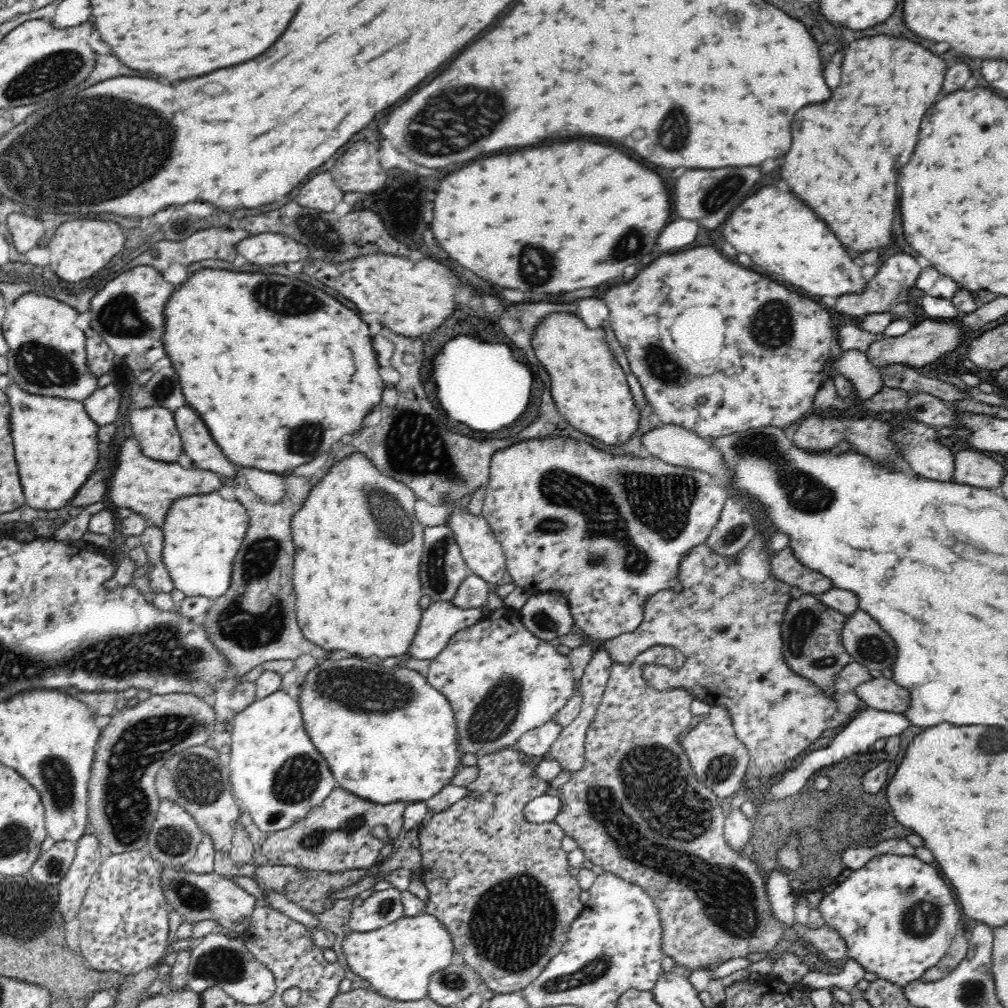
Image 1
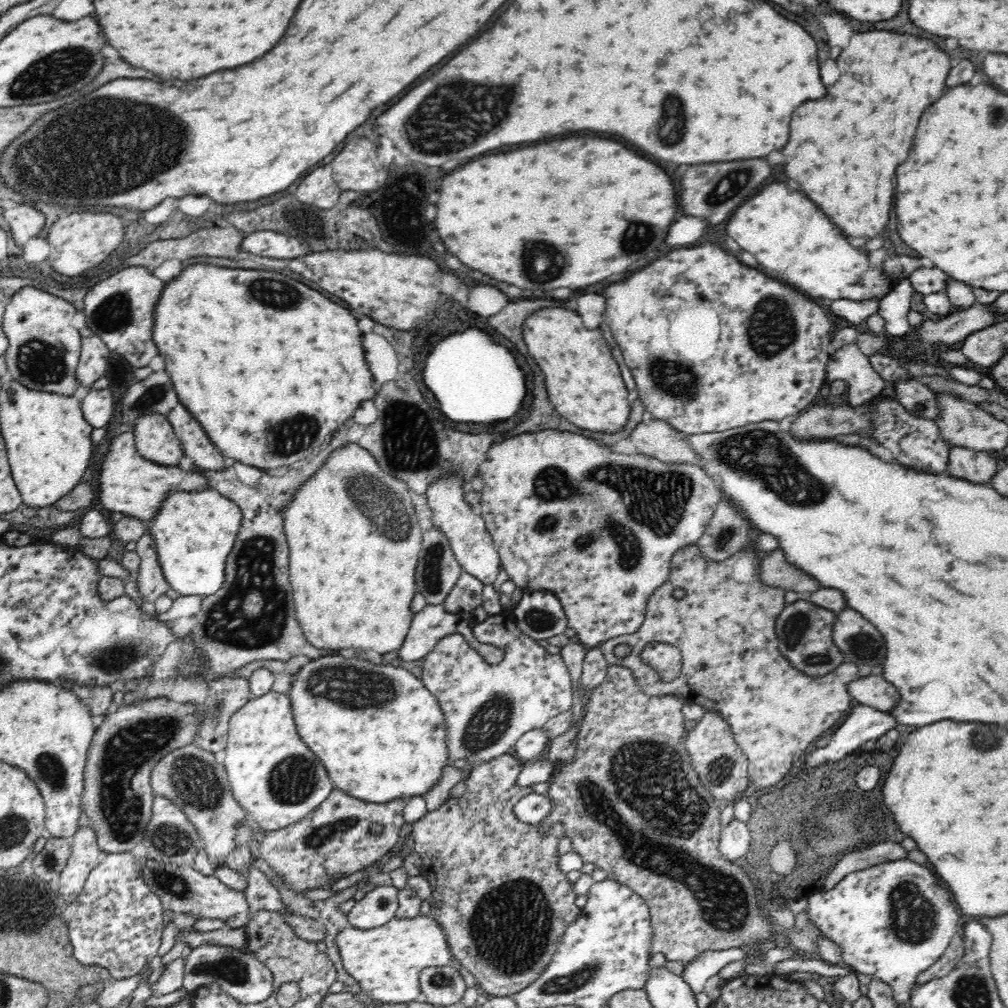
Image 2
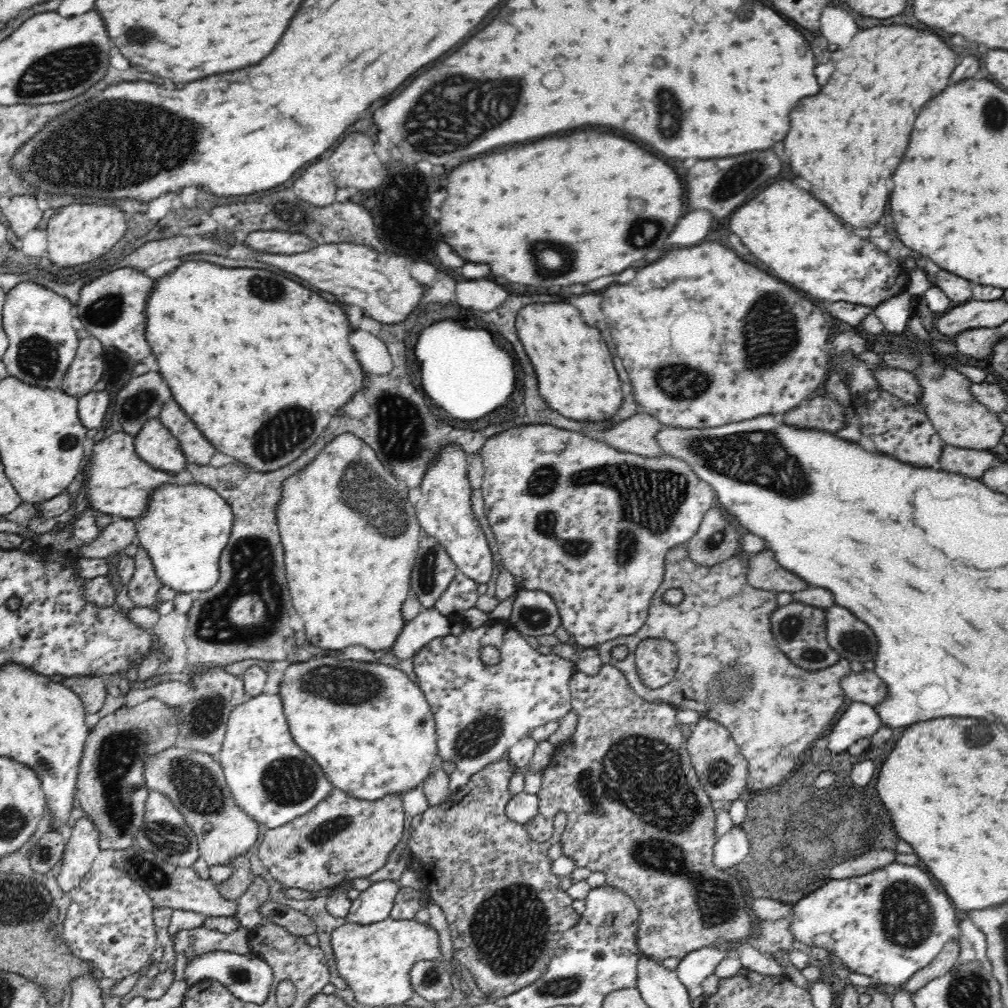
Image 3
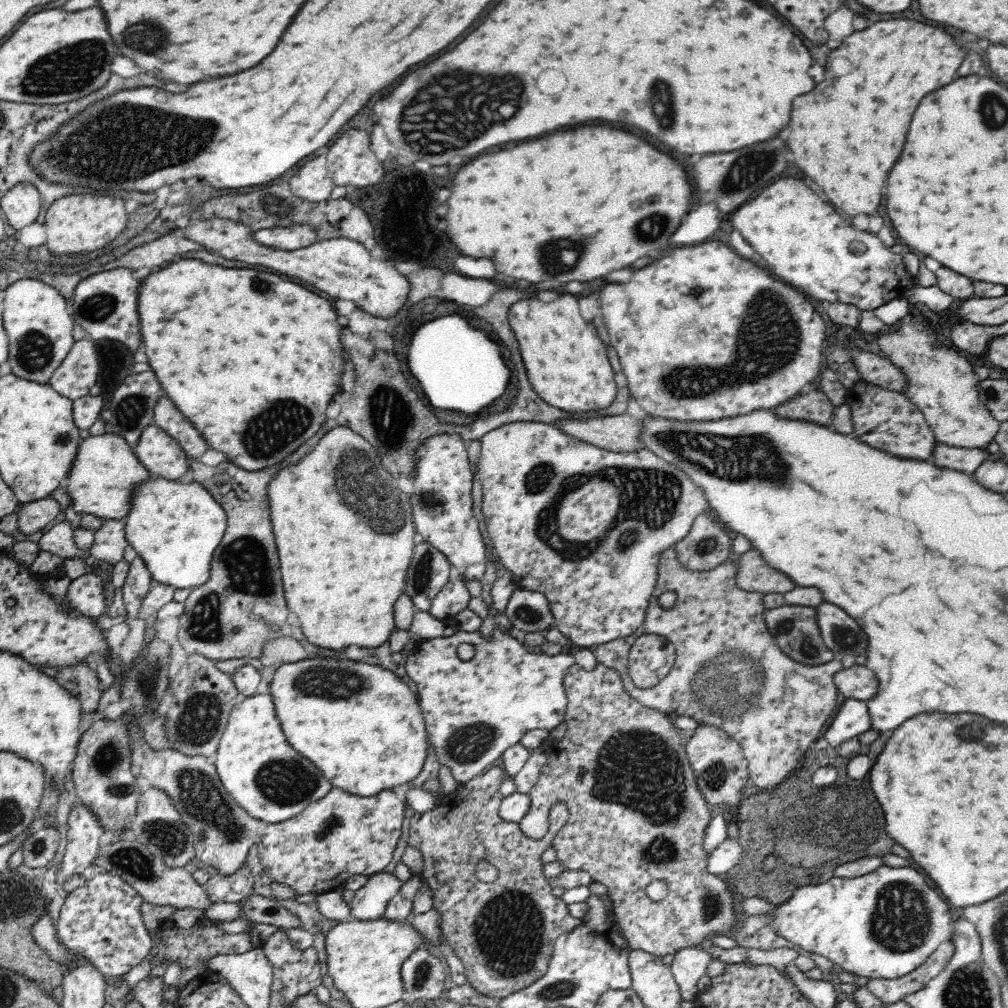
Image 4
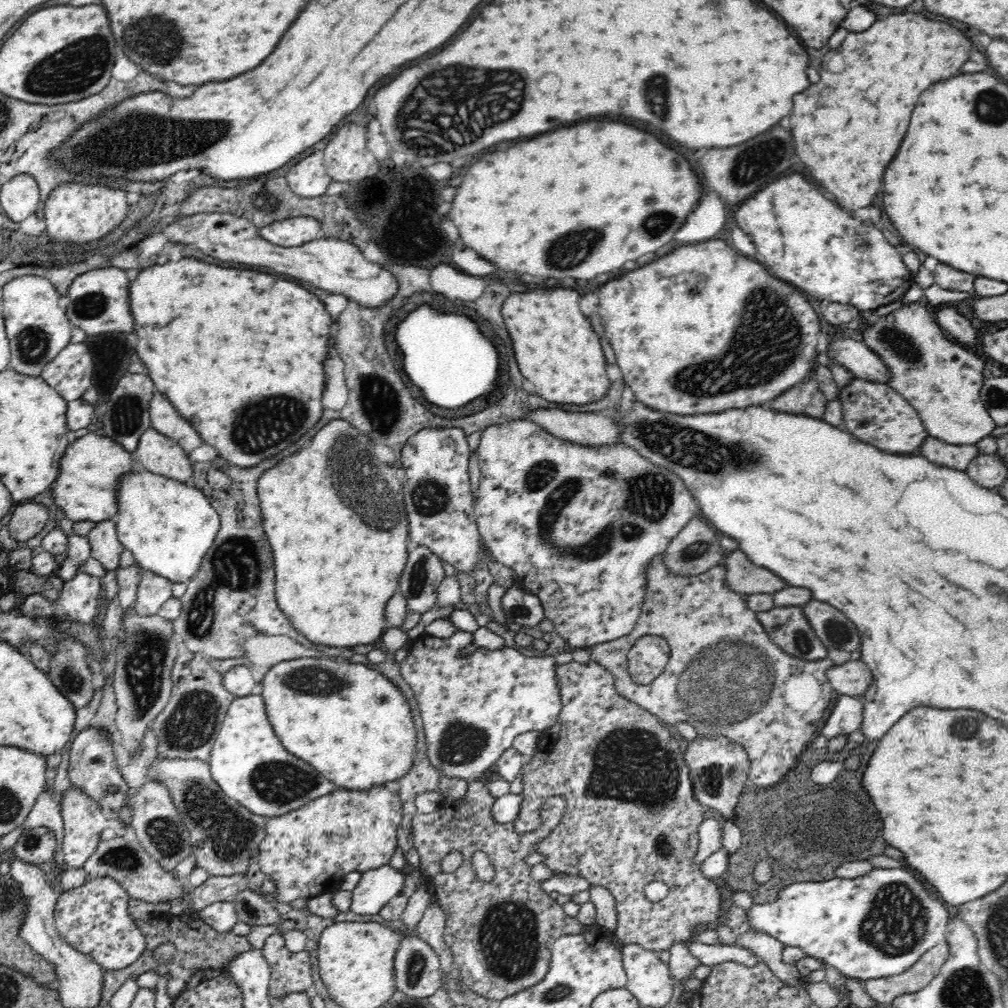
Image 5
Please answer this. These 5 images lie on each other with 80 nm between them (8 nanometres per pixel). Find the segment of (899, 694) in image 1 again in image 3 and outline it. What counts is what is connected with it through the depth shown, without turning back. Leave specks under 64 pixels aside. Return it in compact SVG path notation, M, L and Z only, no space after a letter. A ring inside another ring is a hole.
M870 670L851 671L840 678L840 687L844 696L852 701L860 701L874 706L886 698L887 688L884 681Z

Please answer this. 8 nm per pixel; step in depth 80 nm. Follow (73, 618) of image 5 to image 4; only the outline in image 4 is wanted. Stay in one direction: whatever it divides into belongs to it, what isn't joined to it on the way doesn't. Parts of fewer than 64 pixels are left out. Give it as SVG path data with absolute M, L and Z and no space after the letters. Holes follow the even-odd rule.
M89 572L71 580L66 600L72 609L76 609L76 613L94 618L106 610L102 592L104 592L102 578L94 572Z

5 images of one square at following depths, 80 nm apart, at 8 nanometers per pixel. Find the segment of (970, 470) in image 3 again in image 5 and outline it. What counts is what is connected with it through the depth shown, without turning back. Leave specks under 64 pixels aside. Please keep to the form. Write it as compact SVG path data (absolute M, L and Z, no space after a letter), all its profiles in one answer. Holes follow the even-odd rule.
M928 436L918 453L924 455L930 462L954 470L962 470L970 464L972 458L976 458L978 449L976 445L952 445L939 439Z

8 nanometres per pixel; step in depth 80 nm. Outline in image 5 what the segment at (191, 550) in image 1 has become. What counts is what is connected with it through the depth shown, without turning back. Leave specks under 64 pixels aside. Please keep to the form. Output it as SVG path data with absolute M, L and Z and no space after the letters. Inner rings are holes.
M149 470L141 472L124 472L116 480L116 495L119 508L111 520L116 523L116 537L122 543L122 548L134 555L135 563L174 582L186 583L200 568L200 560L212 544L220 528L220 516L208 502L207 496L196 487L189 488L184 483L152 473Z

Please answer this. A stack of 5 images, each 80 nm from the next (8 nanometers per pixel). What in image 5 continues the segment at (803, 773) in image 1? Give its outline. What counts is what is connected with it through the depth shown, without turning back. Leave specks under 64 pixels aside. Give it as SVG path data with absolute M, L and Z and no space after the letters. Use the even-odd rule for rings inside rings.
M841 694L838 696L830 715L824 722L821 734L826 739L834 736L846 736L850 732L858 731L862 724L862 701L857 697Z

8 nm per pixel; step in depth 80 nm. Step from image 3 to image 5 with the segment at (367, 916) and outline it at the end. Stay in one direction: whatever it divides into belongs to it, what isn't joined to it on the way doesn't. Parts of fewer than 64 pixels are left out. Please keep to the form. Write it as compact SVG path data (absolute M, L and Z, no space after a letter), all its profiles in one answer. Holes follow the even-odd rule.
M390 864L361 873L360 882L351 890L350 906L350 910L359 915L377 914L407 882L405 874Z

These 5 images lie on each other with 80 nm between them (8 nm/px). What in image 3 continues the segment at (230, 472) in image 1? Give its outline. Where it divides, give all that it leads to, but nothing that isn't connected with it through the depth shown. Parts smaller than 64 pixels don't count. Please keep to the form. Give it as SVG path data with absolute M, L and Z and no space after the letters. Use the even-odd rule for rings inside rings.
M174 401L166 402L157 417L160 423L178 440L188 462L208 464L217 450L208 443L192 419Z

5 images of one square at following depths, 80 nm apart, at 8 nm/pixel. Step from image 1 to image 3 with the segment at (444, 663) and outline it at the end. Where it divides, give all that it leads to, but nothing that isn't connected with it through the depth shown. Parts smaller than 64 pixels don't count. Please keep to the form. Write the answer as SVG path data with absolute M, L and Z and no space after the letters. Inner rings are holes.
M488 620L484 625L477 629L464 629L458 636L446 635L429 641L424 647L420 648L414 656L412 656L412 669L416 675L415 682L417 683L426 701L428 707L432 711L434 717L434 727L436 727L436 749L438 749L438 758L440 761L448 761L454 765L453 771L449 775L449 788L454 791L462 788L470 780L470 777L477 772L480 772L485 766L492 764L494 761L500 761L507 757L507 752L518 742L523 736L532 732L535 728L543 727L545 724L560 721L568 712L571 711L571 694L568 687L568 680L572 676L576 663L570 662L567 658L562 658L554 653L540 654L535 649L528 645L528 642L522 638L522 634L518 632L509 621L492 622ZM492 646L496 648L500 654L500 660L496 664L486 665L480 657L482 648Z

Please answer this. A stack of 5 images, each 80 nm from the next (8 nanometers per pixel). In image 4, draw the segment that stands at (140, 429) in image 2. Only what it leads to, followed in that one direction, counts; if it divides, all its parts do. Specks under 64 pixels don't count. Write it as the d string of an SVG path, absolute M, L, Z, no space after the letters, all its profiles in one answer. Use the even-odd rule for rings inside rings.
M158 426L144 428L133 449L138 460L154 477L177 481L189 470L190 460L185 450Z

